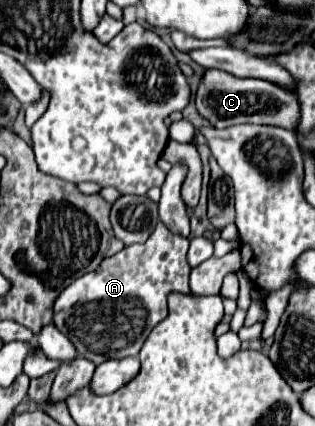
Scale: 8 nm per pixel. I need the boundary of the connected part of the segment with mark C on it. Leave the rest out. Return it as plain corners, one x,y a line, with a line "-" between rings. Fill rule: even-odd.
205,70
195,92
195,108
197,114
209,120
213,128
229,128
235,124
271,124
293,130
299,124
297,94
281,90
265,80
235,78
221,70

